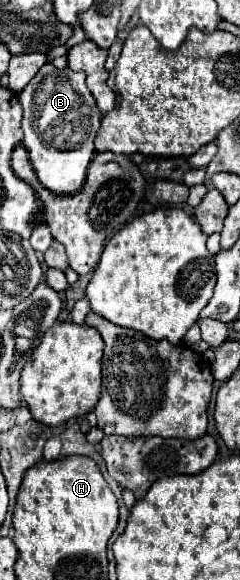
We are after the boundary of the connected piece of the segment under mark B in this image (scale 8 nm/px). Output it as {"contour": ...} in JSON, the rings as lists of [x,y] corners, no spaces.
{"contour":[[[45,64],[19,92],[19,100],[23,104],[23,146],[29,150],[41,184],[55,194],[75,194],[85,182],[87,166],[95,154],[93,140],[103,118],[85,84],[85,72],[59,70],[53,64]]]}

